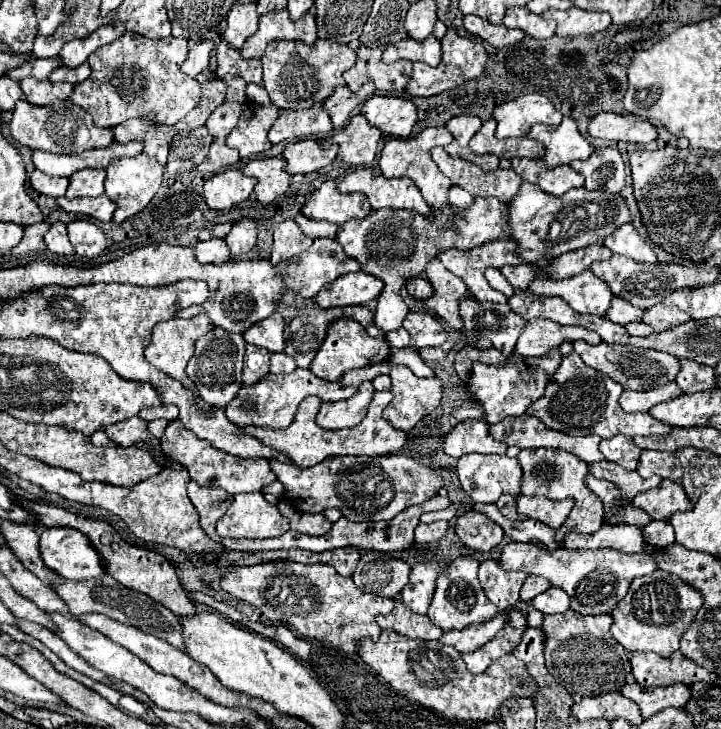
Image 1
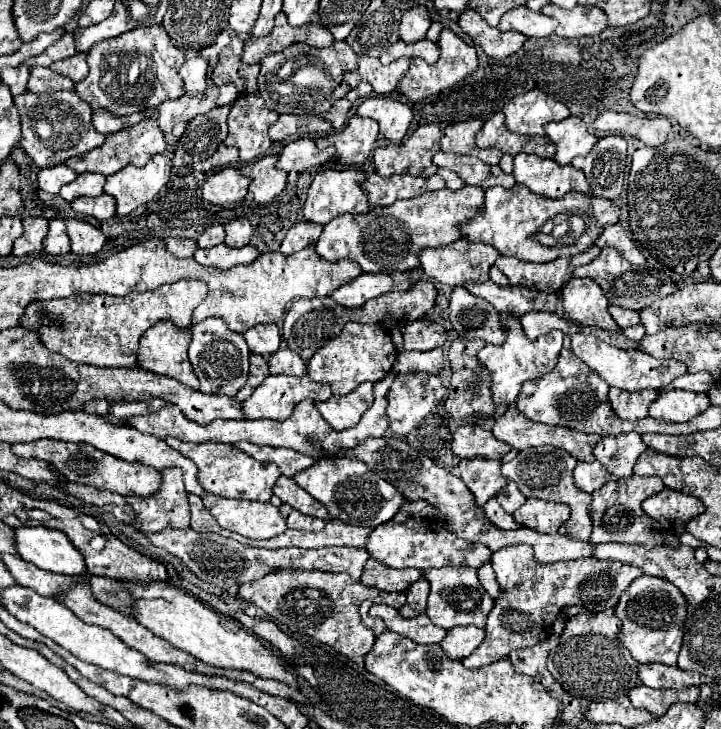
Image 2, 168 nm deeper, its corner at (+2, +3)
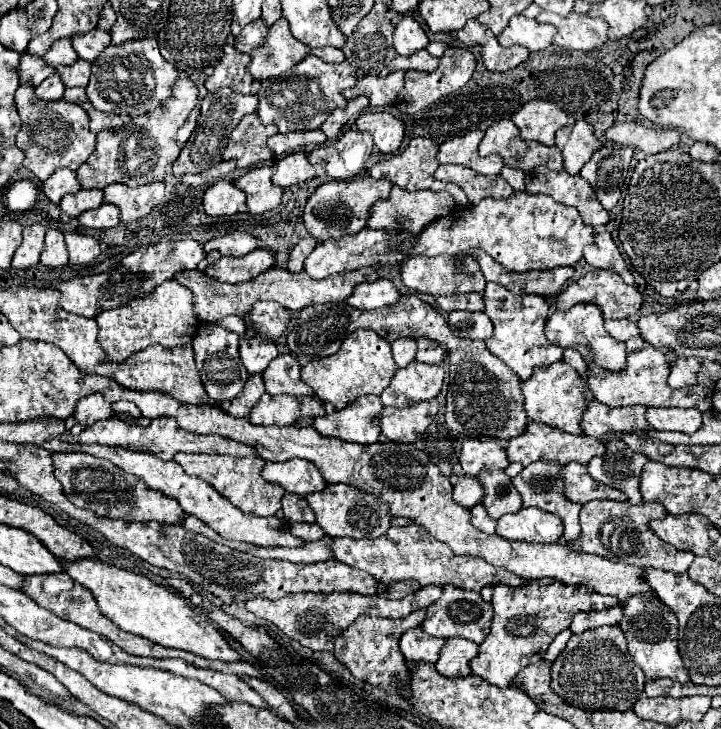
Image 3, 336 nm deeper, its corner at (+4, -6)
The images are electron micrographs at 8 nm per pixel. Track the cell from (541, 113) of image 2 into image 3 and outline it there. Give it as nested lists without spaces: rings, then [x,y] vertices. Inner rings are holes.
[[[534,99],[524,103],[512,117],[512,123],[520,129],[524,141],[538,141],[542,145],[554,145],[554,133],[574,123],[574,117],[566,115],[550,101]]]

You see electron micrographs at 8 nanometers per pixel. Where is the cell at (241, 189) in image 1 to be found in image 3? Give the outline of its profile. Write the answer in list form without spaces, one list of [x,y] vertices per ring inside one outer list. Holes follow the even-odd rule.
[[[224,179],[206,189],[202,205],[208,215],[222,217],[222,215],[238,213],[242,209],[244,201],[246,201],[246,193],[240,191],[238,187],[234,187],[232,181]]]

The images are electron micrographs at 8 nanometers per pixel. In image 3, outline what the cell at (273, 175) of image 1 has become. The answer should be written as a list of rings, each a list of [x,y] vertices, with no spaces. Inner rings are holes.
[[[262,165],[254,167],[234,181],[238,189],[246,193],[246,205],[250,213],[266,213],[280,205],[284,189],[272,183],[272,169]]]

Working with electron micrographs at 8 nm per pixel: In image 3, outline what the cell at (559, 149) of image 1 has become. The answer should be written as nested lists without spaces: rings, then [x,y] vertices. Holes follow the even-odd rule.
[[[576,121],[572,127],[556,131],[556,147],[562,151],[564,169],[574,175],[602,143],[594,137],[594,129],[586,121]]]

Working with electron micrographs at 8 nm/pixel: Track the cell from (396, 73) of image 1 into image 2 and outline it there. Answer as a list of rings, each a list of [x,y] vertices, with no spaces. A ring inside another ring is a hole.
[[[360,56],[358,62],[360,62],[358,74],[362,76],[362,80],[370,82],[376,94],[394,92],[398,88],[400,78],[408,72],[410,66],[408,58],[400,58],[388,66],[384,66],[378,58],[370,58],[370,56]]]

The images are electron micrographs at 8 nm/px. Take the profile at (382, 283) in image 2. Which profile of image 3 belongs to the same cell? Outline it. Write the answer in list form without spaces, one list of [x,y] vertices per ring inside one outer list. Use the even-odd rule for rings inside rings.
[[[376,279],[374,283],[362,283],[354,289],[354,293],[346,299],[346,303],[360,311],[374,311],[380,307],[388,307],[396,303],[400,293],[394,283],[388,279]]]

